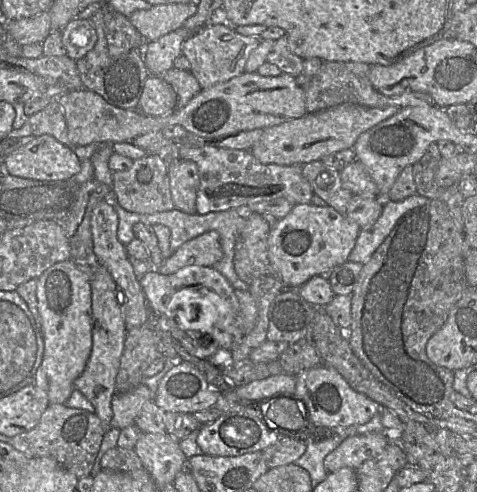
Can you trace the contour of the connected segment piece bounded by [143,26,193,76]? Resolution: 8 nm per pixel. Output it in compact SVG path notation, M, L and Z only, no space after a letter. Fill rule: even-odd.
M183 26L154 41L146 42L143 58L152 76L161 76L171 69L175 59L182 54L182 44L193 32Z

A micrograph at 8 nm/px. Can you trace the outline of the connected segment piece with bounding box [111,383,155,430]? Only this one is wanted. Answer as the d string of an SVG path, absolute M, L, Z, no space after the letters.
M143 383L126 392L116 392L111 401L113 410L111 427L121 430L134 425L143 405L153 398L155 399L155 395Z

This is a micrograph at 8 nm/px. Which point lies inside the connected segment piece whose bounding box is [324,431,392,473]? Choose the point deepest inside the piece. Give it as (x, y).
(353, 451)

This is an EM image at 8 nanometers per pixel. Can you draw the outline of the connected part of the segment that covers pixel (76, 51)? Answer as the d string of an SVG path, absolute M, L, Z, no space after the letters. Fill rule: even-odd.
M74 18L60 31L66 55L75 61L92 50L97 41L95 29L89 19Z

